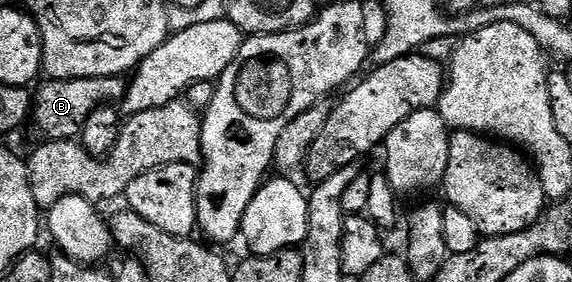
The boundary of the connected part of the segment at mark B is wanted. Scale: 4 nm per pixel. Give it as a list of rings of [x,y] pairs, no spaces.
[[[123,77],[114,78],[62,78],[45,81],[45,86],[35,91],[31,121],[36,122],[36,130],[41,139],[53,142],[76,140],[86,124],[90,112],[100,106],[120,104],[128,91],[129,83]]]

